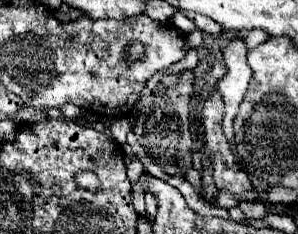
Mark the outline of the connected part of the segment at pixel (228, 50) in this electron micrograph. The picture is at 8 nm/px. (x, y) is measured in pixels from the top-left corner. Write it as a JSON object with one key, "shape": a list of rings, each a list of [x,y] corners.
{"shape":[[[233,37],[229,41],[229,45],[223,49],[223,57],[227,61],[227,75],[217,83],[217,89],[221,91],[225,103],[223,131],[232,147],[235,137],[233,128],[235,115],[239,111],[239,105],[243,101],[243,95],[253,73],[247,63],[247,51],[249,49],[241,37]]]}

